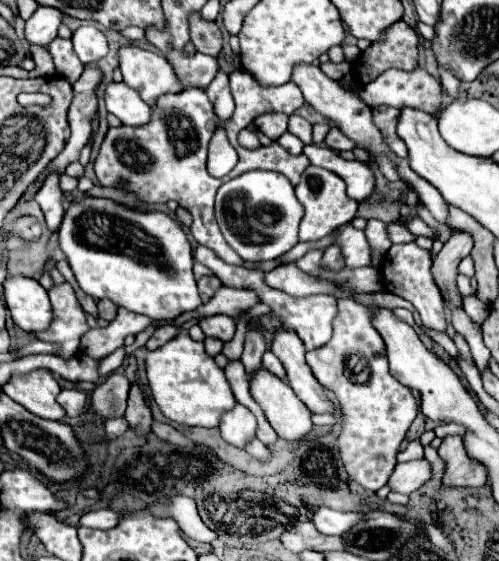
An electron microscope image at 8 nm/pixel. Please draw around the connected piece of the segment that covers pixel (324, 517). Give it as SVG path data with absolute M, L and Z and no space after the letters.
M318 507L312 521L324 535L344 535L352 529L352 525L356 525L356 521L364 521L364 513L342 513L328 507Z

